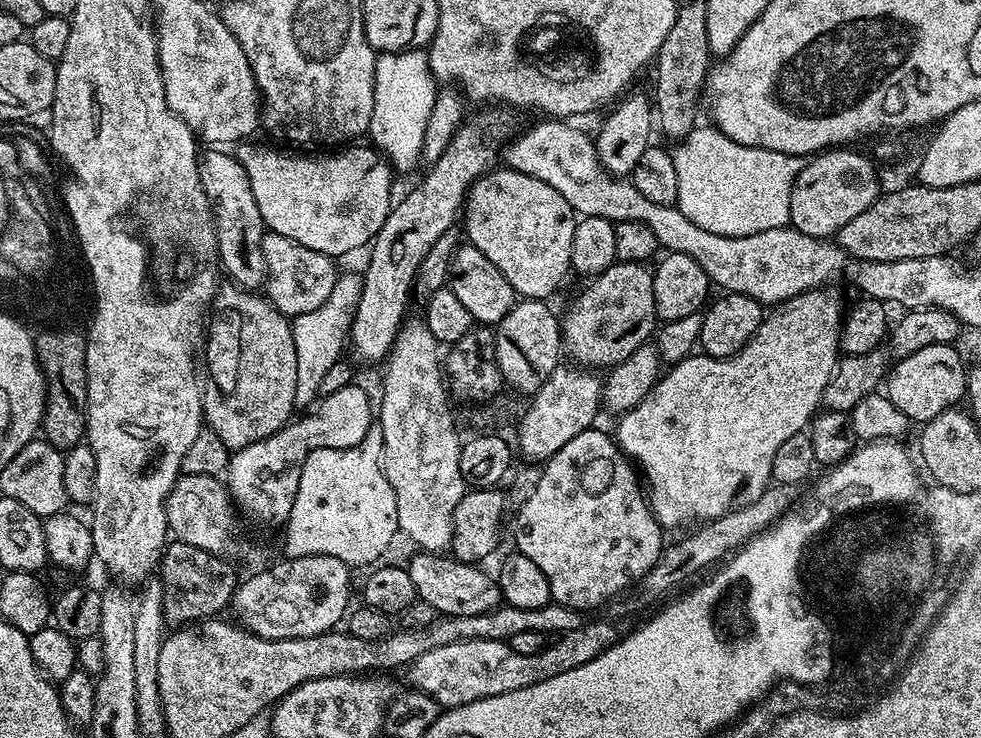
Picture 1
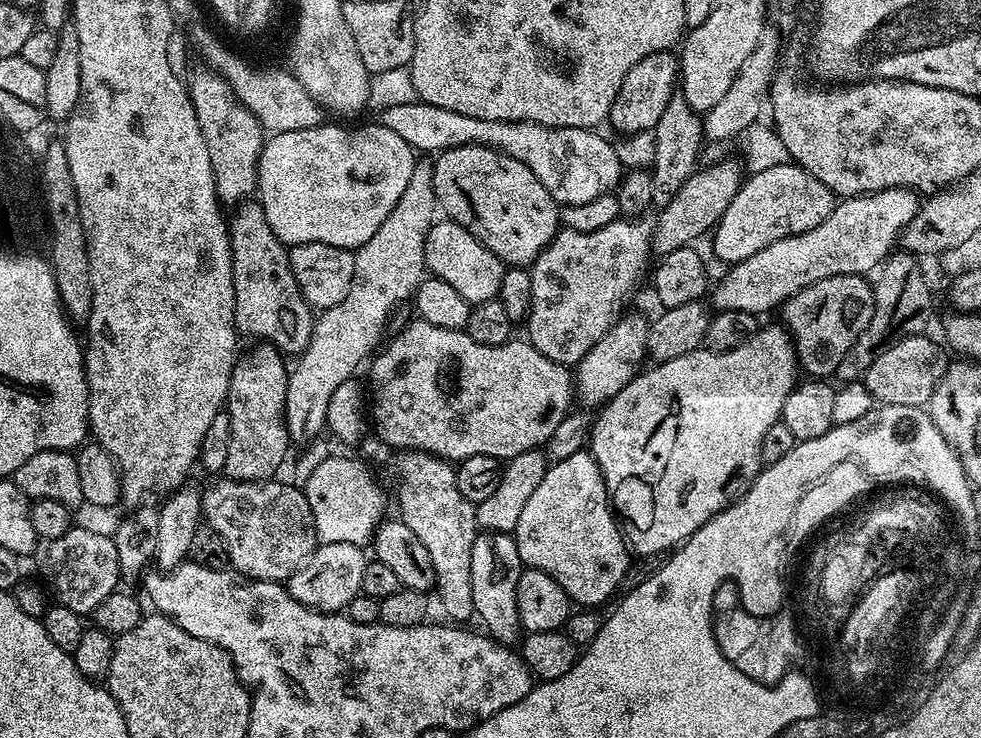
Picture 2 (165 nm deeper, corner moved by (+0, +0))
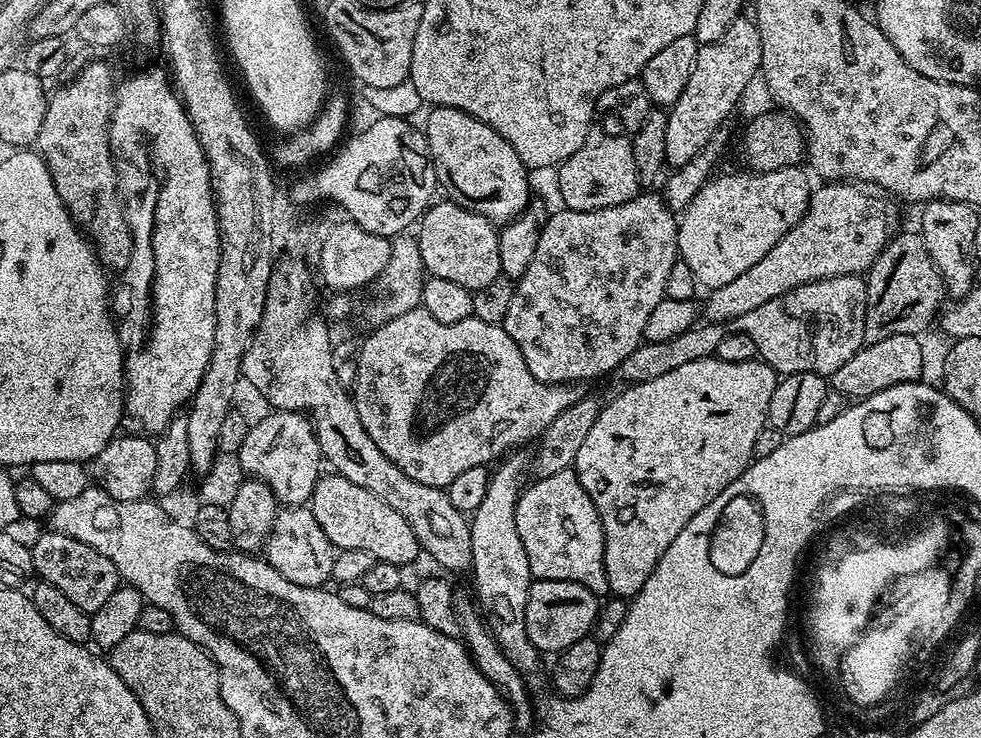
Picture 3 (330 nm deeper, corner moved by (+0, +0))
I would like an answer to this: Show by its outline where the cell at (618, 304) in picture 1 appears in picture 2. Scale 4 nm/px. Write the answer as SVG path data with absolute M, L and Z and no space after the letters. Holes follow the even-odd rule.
M720 160L717 164L712 164L709 168L701 167L693 176L686 178L686 182L682 182L682 190L678 190L678 194L674 194L674 198L670 198L670 202L663 205L660 217L655 217L652 226L652 250L657 257L670 254L679 248L687 248L700 235L711 233L715 229L716 223L722 218L722 214L726 214L726 206L730 206L737 199L736 191L740 188L740 172L728 160Z

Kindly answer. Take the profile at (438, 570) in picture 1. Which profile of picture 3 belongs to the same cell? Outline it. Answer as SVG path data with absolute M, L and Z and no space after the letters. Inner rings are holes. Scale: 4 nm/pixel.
M321 475L310 501L314 518L318 518L326 538L330 538L330 542L340 550L366 550L376 561L401 566L414 563L416 555L421 555L422 549L414 530L410 530L410 522L406 522L406 518L402 518L398 510L390 510L390 506L386 506L382 498L374 498L370 490L354 486L354 482L350 482L345 476L331 475Z

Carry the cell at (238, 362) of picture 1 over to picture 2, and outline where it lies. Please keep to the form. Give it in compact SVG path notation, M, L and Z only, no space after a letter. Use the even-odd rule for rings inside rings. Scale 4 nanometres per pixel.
M270 344L255 345L253 352L239 357L230 378L226 411L230 418L230 451L223 475L230 480L271 480L288 456L290 437L284 424L289 365Z

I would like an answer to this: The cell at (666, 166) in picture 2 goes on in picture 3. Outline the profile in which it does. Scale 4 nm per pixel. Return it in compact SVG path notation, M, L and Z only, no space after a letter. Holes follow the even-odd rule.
M645 191L643 194L637 194L633 200L626 202L622 206L610 206L602 210L586 210L585 212L570 212L559 210L545 219L538 246L534 250L534 258L530 258L530 266L526 266L526 274L522 274L519 280L515 281L513 298L510 301L510 308L505 314L503 320L506 334L514 338L514 342L522 350L522 358L528 363L530 374L538 382L547 384L578 384L596 380L599 376L607 377L615 373L616 367L630 354L635 348L640 347L644 340L644 330L650 320L650 313L658 302L666 299L664 291L666 290L666 278L670 278L670 270L676 264L678 259L678 249L676 247L676 230L678 227L677 217L673 211L668 208L663 195Z

